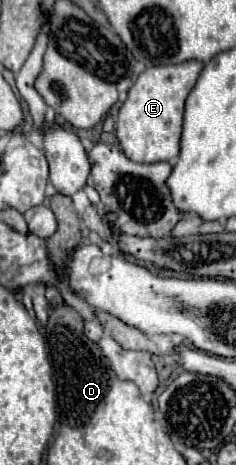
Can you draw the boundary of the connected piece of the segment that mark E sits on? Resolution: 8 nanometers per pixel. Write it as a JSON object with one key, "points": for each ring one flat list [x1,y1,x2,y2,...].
{"points":[[185,61,179,65,161,65,145,69,133,87,125,103,119,109,115,133,119,145,127,157,139,163,175,161,179,157,179,137,183,125,183,105,187,93,195,87,195,81,203,69,201,61]]}

